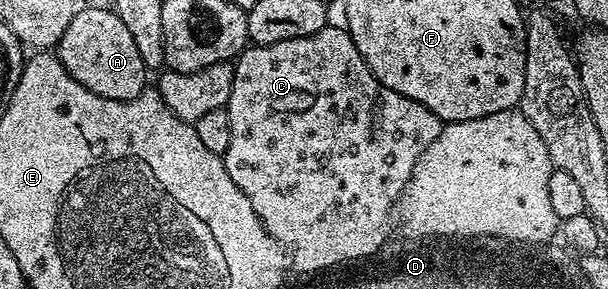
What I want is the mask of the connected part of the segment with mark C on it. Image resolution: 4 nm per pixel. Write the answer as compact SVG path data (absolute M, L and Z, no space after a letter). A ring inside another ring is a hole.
M327 27L316 31L316 35L288 39L284 43L247 47L238 54L233 67L232 95L228 106L232 123L232 143L224 154L226 170L232 183L236 183L236 187L240 187L244 195L248 195L248 203L252 203L252 211L256 213L266 232L278 243L295 248L295 260L298 261L299 268L317 268L341 257L367 253L374 249L383 234L387 206L390 201L402 196L420 155L424 155L436 135L440 135L444 123L436 115L432 115L432 111L428 111L424 103L416 103L416 99L408 99L408 95L400 95L381 85L376 75L372 75L368 63L364 63L360 51L356 51L356 43L352 43L349 33L342 27Z

